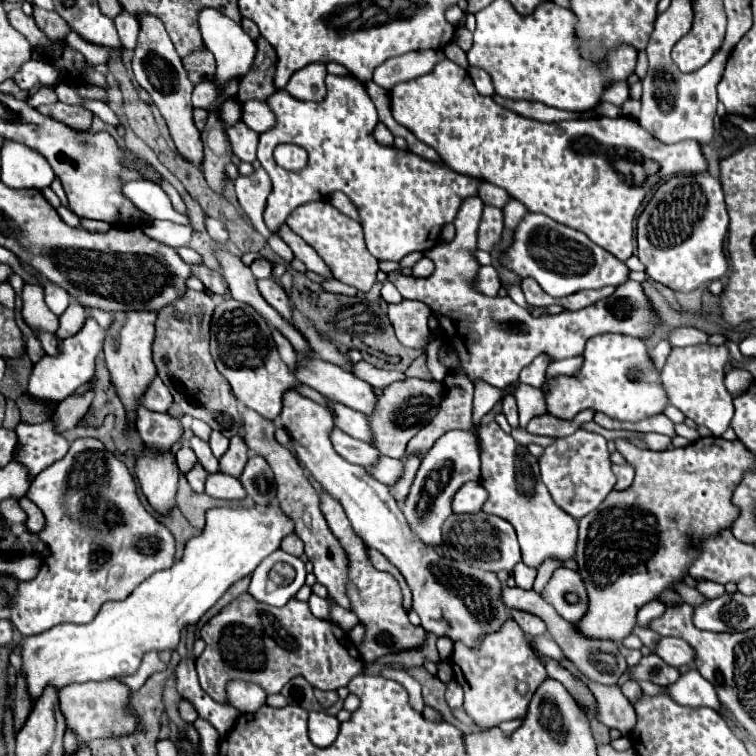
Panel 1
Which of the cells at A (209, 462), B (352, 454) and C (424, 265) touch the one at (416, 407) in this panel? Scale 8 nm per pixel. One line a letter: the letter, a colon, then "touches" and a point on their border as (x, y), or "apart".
A: apart
B: touches (375, 448)
C: apart

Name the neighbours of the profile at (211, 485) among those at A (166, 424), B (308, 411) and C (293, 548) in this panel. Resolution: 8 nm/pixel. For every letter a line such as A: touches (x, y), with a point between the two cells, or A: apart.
A: apart
B: apart
C: apart

